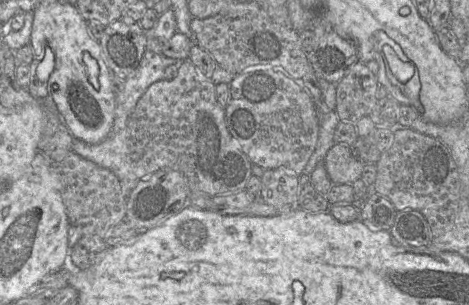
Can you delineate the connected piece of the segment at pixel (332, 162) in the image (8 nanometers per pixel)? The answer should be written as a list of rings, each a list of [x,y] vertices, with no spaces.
[[[338,143],[327,152],[323,164],[333,184],[353,184],[361,178],[364,167],[352,154],[351,146]]]

